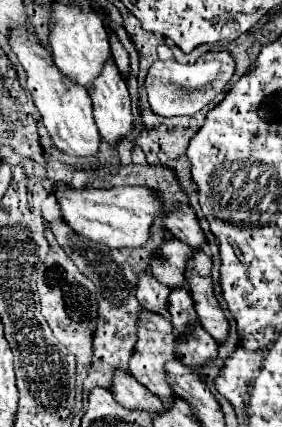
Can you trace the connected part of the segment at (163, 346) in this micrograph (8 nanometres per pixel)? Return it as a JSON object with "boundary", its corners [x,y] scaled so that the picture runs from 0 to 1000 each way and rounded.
{"boundary":[[[496,726],[496,754],[489,754],[489,801],[475,810],[468,838],[454,843],[454,867],[475,885],[489,885],[496,899],[511,899],[539,923],[553,923],[574,941],[610,941],[610,913],[582,881],[582,852],[596,843],[624,843],[617,815],[631,806],[631,792],[617,782],[617,768],[603,749],[574,745],[567,735],[539,735],[525,726]]]}

